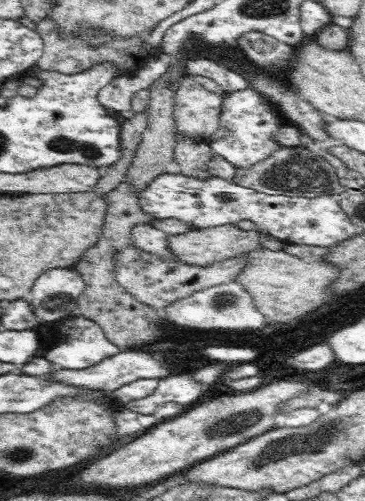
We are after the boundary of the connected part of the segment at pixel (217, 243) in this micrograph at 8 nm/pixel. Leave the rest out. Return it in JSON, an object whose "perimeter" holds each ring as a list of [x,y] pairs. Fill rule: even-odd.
{"perimeter":[[[227,224],[215,228],[196,229],[181,235],[171,235],[169,236],[168,250],[177,256],[177,260],[195,266],[207,267],[215,262],[223,262],[223,260],[251,252],[260,245],[259,237],[260,234],[257,232],[246,232],[237,225]]]}

